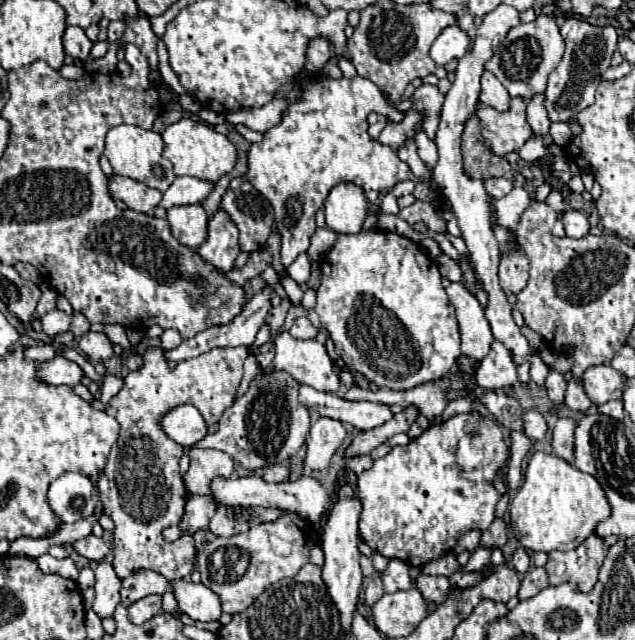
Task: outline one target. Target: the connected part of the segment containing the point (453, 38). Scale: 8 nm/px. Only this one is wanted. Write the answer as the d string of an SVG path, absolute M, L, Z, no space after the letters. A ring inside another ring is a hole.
M448 26L440 32L440 36L434 40L430 48L430 56L436 62L436 66L448 64L452 58L462 58L468 52L470 36L458 26Z

